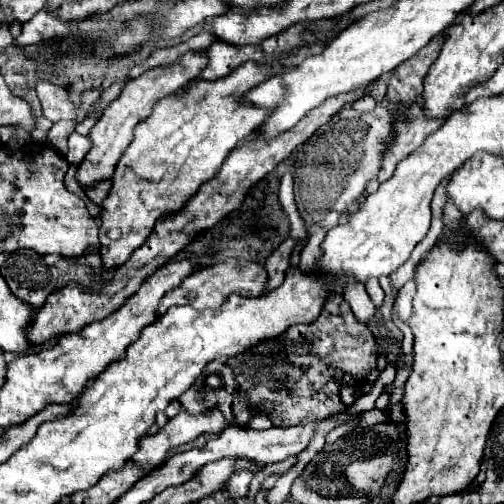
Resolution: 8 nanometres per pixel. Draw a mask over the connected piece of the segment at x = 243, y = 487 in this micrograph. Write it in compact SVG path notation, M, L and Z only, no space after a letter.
M253 462L251 468L247 468L247 470L237 470L237 472L229 478L229 484L227 484L227 490L229 490L231 498L241 498L241 496L245 496L247 490L249 490L251 480L253 480L255 474L261 472L263 468L265 468L265 464Z

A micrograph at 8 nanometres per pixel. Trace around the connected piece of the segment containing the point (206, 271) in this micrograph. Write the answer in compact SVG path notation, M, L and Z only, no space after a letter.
M225 260L207 268L201 268L199 272L189 274L183 284L171 292L167 292L159 304L156 320L158 320L171 304L191 304L197 310L203 308L217 308L229 294L241 294L241 296L261 296L265 292L267 274L259 264L245 264L243 260Z

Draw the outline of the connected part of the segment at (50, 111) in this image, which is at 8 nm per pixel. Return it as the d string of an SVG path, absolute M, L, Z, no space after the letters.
M43 80L37 84L37 96L43 106L43 116L51 122L59 122L63 118L71 118L73 122L77 122L77 108L61 86Z

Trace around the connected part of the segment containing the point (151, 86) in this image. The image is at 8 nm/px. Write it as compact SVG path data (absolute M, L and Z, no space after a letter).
M191 52L191 54L181 56L179 62L175 62L175 64L169 64L165 68L153 68L153 70L141 74L139 78L127 82L127 86L121 90L119 98L113 100L105 108L103 116L97 120L97 124L89 132L89 140L93 142L93 146L91 146L89 154L85 156L85 160L79 164L79 170L77 170L79 184L89 186L89 184L93 184L93 182L97 182L101 178L111 176L115 172L117 160L125 152L125 146L129 146L131 140L133 140L135 126L153 112L153 106L159 100L179 92L185 84L189 84L193 78L197 78L203 68L205 68L205 56L201 56L201 52L197 52L197 54Z

